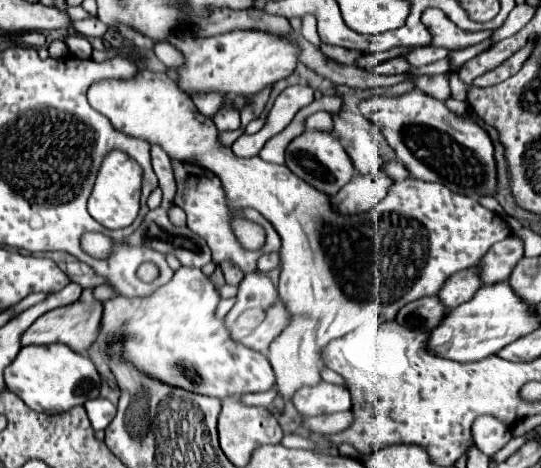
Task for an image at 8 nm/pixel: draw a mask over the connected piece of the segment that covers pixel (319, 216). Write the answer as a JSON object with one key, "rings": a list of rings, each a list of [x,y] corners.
{"rings":[[[139,70],[133,78],[101,80],[89,88],[87,98],[97,112],[105,114],[111,124],[127,136],[157,144],[169,154],[169,158],[193,162],[217,174],[225,186],[225,200],[229,212],[233,214],[231,222],[233,234],[237,234],[237,238],[239,230],[245,232],[249,226],[245,218],[239,216],[247,208],[261,212],[281,236],[279,296],[289,310],[291,320],[289,326],[285,326],[285,332],[281,332],[269,346],[267,358],[277,376],[277,390],[285,400],[291,400],[291,396],[301,386],[313,386],[321,382],[319,370],[325,366],[321,350],[325,344],[339,336],[345,336],[363,322],[393,320],[397,310],[401,310],[401,306],[405,306],[407,302],[423,296],[435,296],[451,274],[475,266],[495,242],[511,234],[505,220],[499,214],[481,206],[477,200],[451,192],[447,186],[441,186],[437,182],[421,182],[415,178],[397,182],[389,188],[389,194],[381,200],[381,214],[377,210],[353,216],[337,214],[331,208],[331,198],[327,194],[315,190],[313,186],[297,178],[287,166],[265,162],[259,156],[237,158],[231,148],[219,142],[219,130],[215,128],[213,120],[205,118],[195,108],[193,100],[183,94],[165,72]]]}

